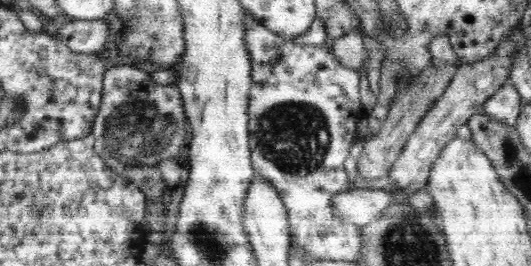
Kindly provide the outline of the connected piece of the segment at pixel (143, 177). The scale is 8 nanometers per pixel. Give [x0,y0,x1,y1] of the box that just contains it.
[125,166,173,203]

